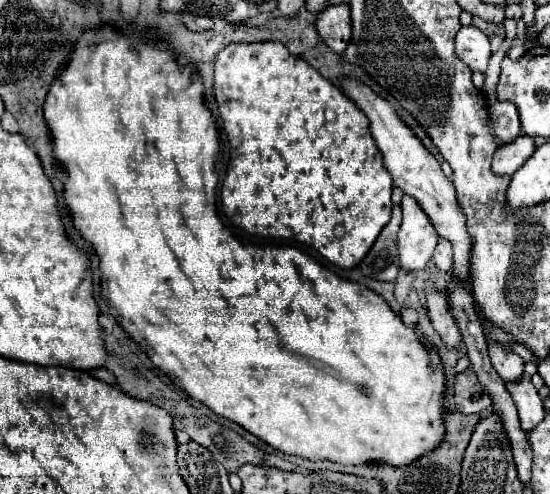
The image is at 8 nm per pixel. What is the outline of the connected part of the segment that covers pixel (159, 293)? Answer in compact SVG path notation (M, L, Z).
M104 27L104 31L94 31L76 45L66 69L52 83L46 97L44 115L54 137L54 155L60 165L70 173L64 199L72 211L76 231L96 249L100 257L102 271L102 295L108 299L110 307L116 309L118 323L134 337L136 343L150 347L148 356L155 366L164 371L172 381L184 389L190 397L210 407L216 415L222 415L270 447L298 455L310 461L332 461L342 465L360 465L360 463L390 463L392 467L402 467L428 455L434 447L440 447L444 439L444 393L446 377L440 355L432 343L424 339L414 327L406 327L390 305L374 291L366 289L360 283L346 281L306 253L292 247L264 247L239 240L229 228L220 221L214 207L218 175L216 163L218 157L218 133L212 113L206 109L202 99L202 83L192 85L192 69L180 69L176 59L168 49L158 49L146 37L130 37L116 29Z

